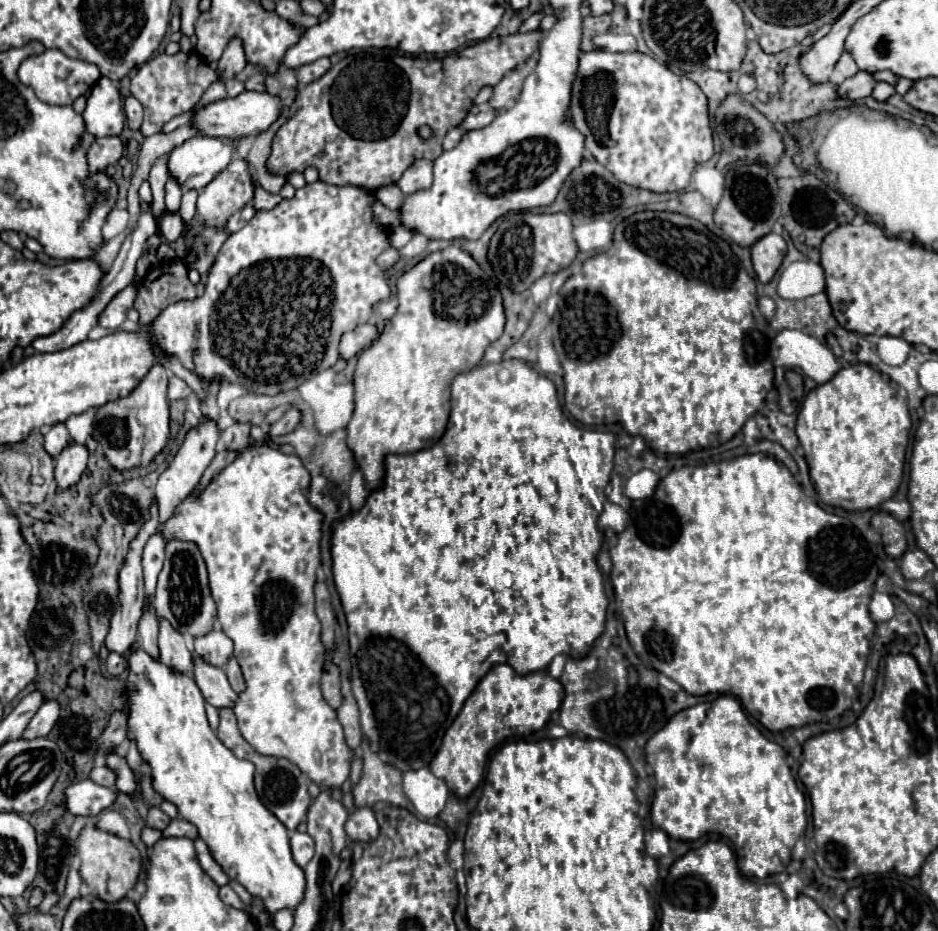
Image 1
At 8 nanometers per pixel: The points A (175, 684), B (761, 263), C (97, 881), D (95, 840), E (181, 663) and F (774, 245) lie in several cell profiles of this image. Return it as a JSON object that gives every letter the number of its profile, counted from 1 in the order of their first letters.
{"A":1,"B":2,"C":3,"D":3,"E":4,"F":2}

